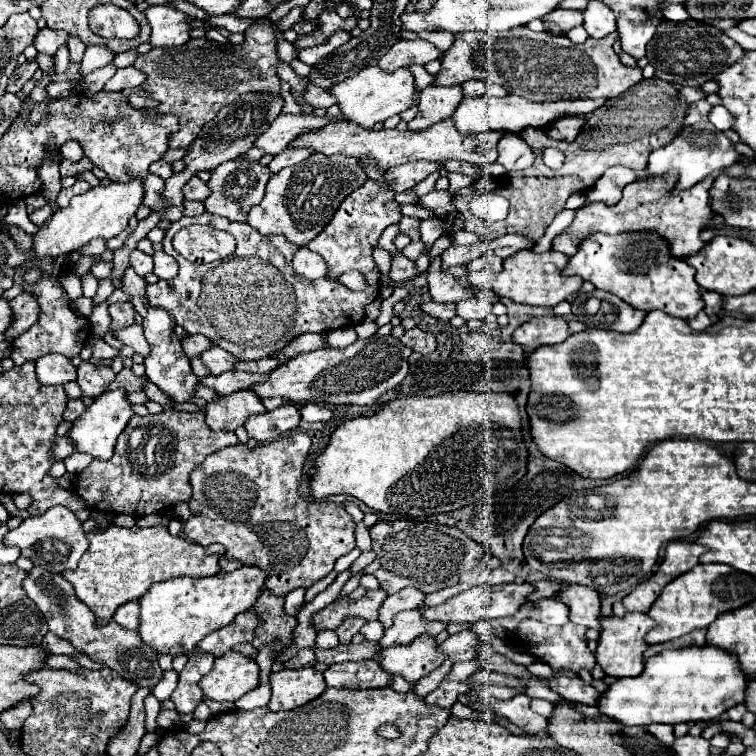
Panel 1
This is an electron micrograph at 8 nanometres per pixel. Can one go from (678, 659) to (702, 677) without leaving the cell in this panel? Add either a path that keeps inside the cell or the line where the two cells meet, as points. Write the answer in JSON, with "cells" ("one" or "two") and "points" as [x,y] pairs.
{"cells":"one","points":[[691,665]]}

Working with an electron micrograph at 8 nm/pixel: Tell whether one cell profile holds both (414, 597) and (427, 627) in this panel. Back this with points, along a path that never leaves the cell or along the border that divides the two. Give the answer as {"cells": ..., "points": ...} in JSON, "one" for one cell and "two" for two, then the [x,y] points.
{"cells":"two","points":[[385,629],[388,629],[390,628],[390,626],[392,626],[396,614],[399,614],[400,612],[406,610],[414,610],[414,608],[423,607]]}

